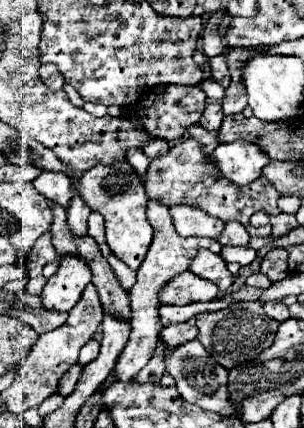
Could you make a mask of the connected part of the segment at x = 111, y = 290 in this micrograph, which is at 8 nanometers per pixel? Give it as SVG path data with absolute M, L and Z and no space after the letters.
M87 235L87 237L83 237L81 247L85 249L83 259L91 267L91 273L93 273L91 283L97 287L103 309L107 313L117 315L117 317L129 319L131 315L129 315L127 291L119 285L119 281L115 279L115 273L111 273L111 267L107 265L107 259L99 253L99 245L95 245L95 239L91 235Z

